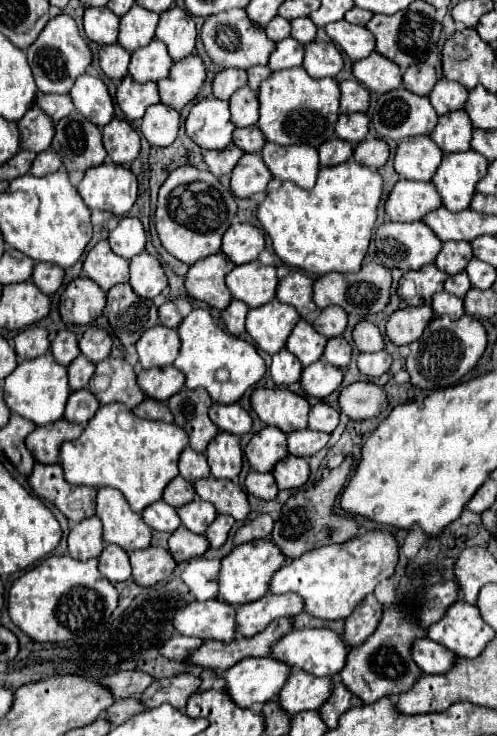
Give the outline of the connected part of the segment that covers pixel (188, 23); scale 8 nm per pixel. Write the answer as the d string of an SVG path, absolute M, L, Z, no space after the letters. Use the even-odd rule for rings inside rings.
M170 7L164 15L160 15L156 37L168 47L172 61L180 61L194 51L196 43L196 25L188 11L180 7Z

